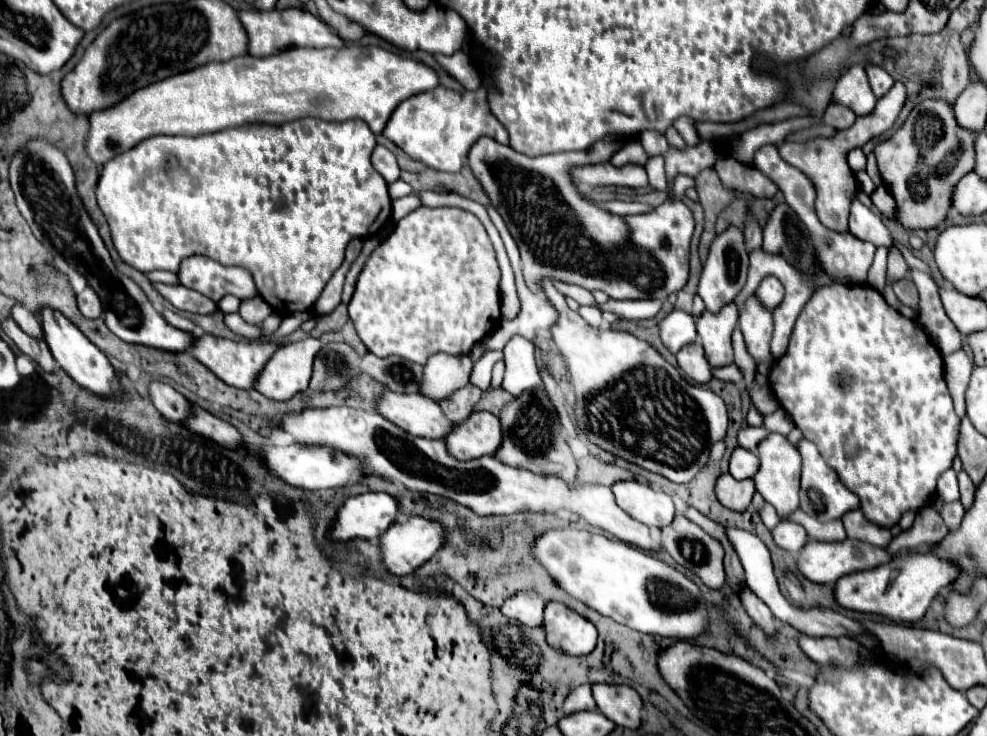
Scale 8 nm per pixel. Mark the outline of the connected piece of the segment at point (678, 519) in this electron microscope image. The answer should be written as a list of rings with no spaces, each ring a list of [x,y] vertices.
[[[675,515],[673,523],[661,529],[661,547],[683,567],[687,567],[691,573],[701,577],[701,581],[707,587],[719,589],[725,585],[725,571],[723,571],[723,547],[715,539],[711,539],[701,527],[691,523],[683,515]]]

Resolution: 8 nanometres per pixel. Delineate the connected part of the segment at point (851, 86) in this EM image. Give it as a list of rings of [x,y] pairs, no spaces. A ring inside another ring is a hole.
[[[855,63],[855,65],[851,65],[851,69],[845,75],[841,75],[841,79],[837,81],[837,87],[833,91],[833,99],[837,103],[851,107],[855,111],[855,115],[867,115],[867,111],[873,111],[877,97],[873,95],[871,87],[867,83],[863,65]]]

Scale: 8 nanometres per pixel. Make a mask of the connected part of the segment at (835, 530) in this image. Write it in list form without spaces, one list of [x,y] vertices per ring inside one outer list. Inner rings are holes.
[[[797,509],[797,511],[793,511],[793,515],[789,515],[787,519],[797,521],[797,523],[801,523],[803,527],[807,527],[809,537],[811,537],[811,539],[817,539],[817,541],[841,541],[841,539],[845,539],[845,537],[847,537],[841,521],[819,523],[819,521],[811,519],[809,515],[801,513],[799,509]]]

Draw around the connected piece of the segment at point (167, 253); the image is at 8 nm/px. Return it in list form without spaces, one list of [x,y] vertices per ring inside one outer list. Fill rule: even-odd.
[[[315,117],[297,119],[283,125],[267,125],[267,123],[249,123],[239,127],[229,127],[217,133],[209,135],[197,135],[197,137],[181,137],[181,135],[155,135],[149,139],[143,139],[133,149],[115,155],[111,161],[103,165],[99,183],[97,183],[97,203],[109,223],[113,245],[119,253],[119,257],[129,263],[131,267],[139,271],[177,271],[183,257],[189,255],[205,255],[221,265],[237,265],[247,269],[253,275],[257,293],[269,303],[269,307],[281,315],[293,315],[297,311],[307,311],[313,307],[317,297],[321,295],[323,287],[331,279],[331,275],[341,267],[345,257],[345,247],[353,237],[375,237],[379,235],[391,221],[391,199],[387,193],[387,181],[381,179],[381,175],[371,165],[371,153],[375,147],[375,135],[369,129],[369,125],[361,119],[347,119],[347,121],[323,121]]]

